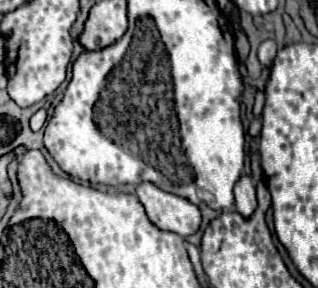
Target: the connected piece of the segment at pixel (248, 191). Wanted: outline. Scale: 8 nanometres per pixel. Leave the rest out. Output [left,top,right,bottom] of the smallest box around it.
[234,175,256,219]

